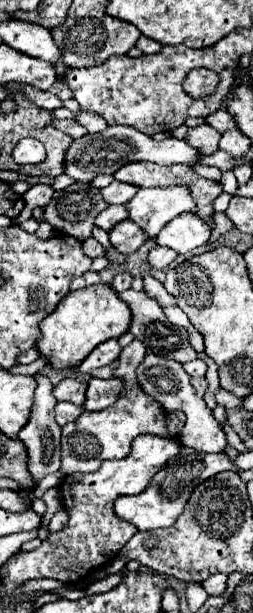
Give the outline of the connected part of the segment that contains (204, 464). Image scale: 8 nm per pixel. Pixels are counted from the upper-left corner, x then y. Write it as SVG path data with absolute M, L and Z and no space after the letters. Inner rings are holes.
M182 446L182 450L172 460L168 460L168 464L152 478L152 482L148 484L148 488L144 492L140 492L136 496L118 496L114 502L114 512L118 518L134 524L140 532L168 528L182 514L188 496L192 494L192 490L198 484L202 484L206 478L210 478L218 472L232 470L232 468L234 468L234 464L230 464L230 460L224 452L202 454L202 452L194 452L186 446Z

